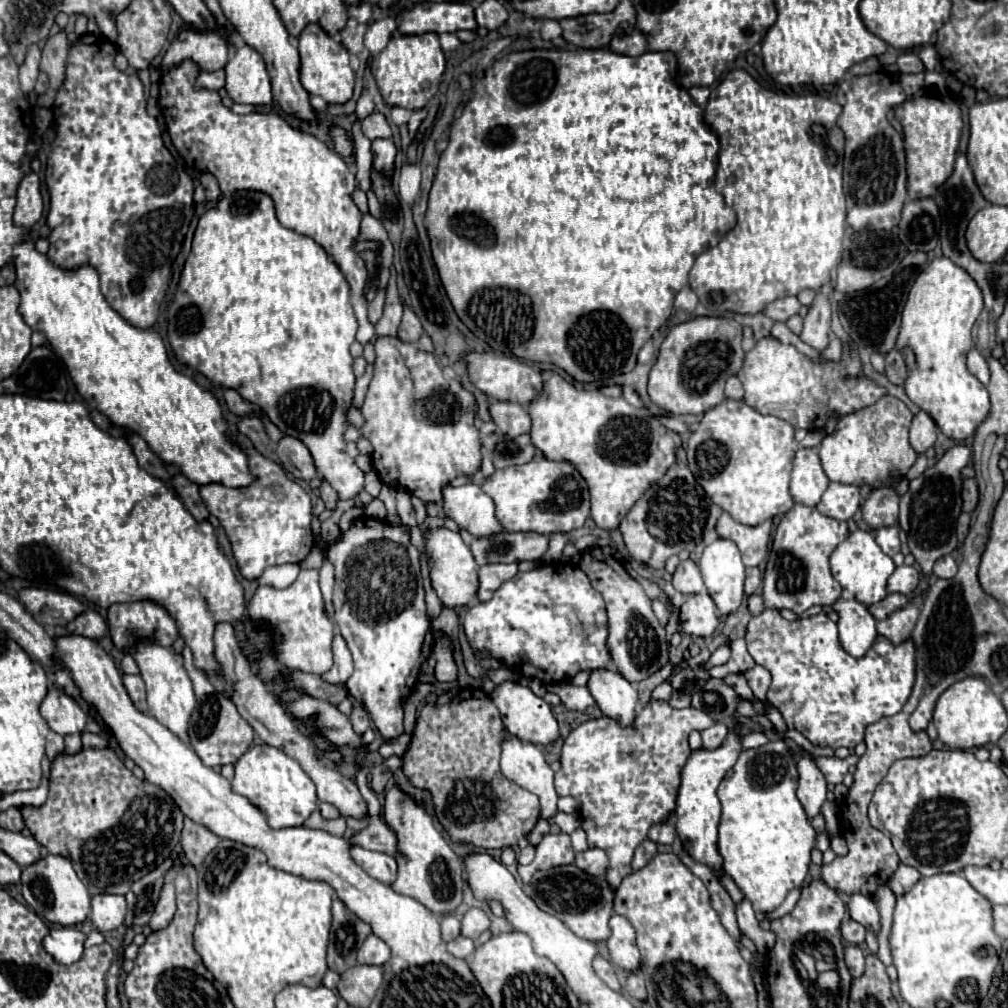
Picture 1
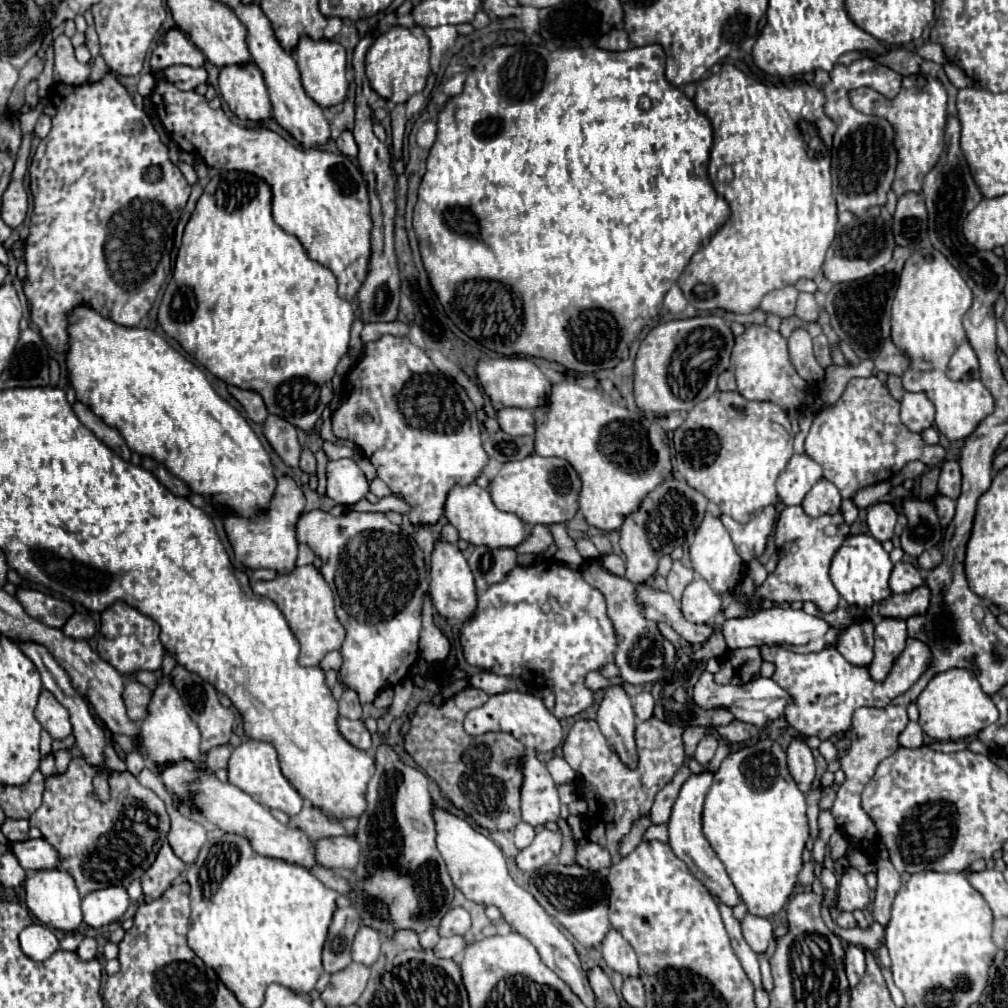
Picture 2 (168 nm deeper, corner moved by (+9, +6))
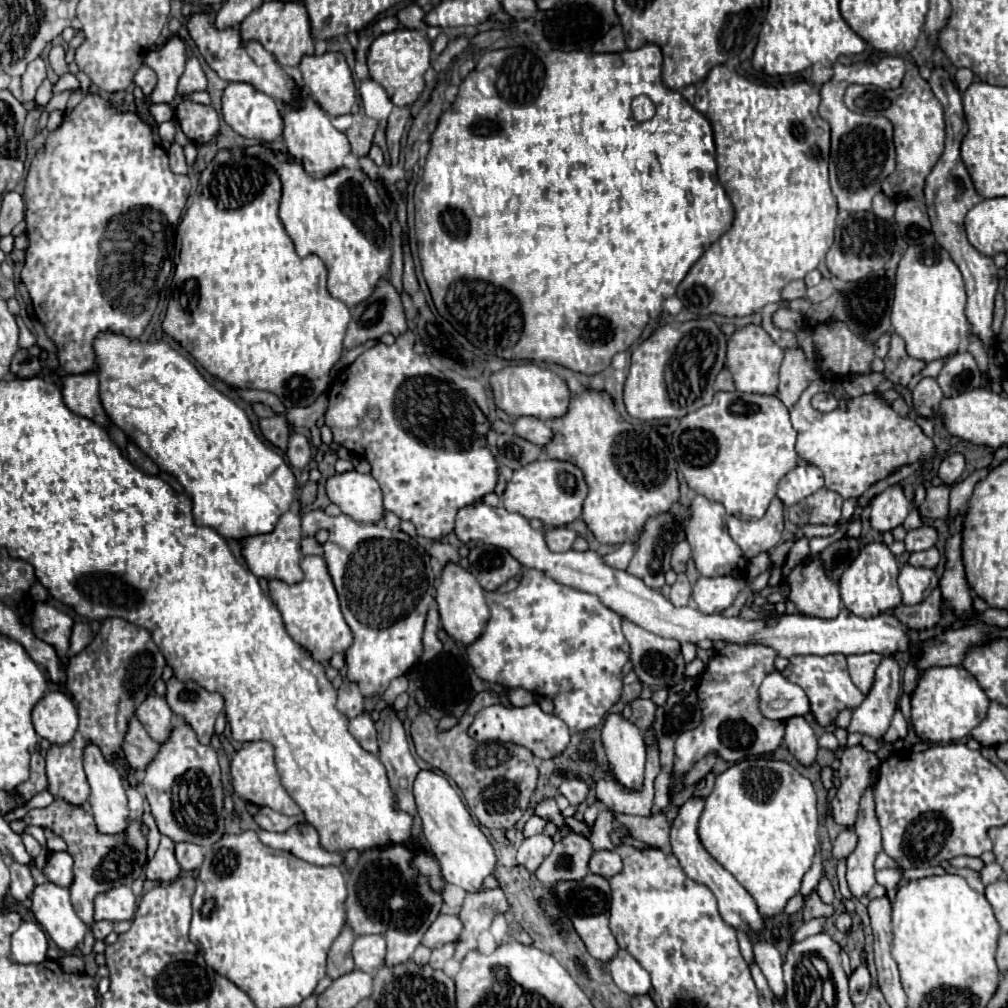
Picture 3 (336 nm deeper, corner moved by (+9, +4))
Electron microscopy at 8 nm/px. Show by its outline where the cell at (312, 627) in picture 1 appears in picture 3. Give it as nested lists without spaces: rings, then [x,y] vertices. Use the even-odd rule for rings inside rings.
[[[304,556],[302,558],[304,580],[298,584],[284,584],[280,580],[270,580],[270,598],[278,606],[284,628],[302,648],[306,648],[318,662],[330,660],[338,652],[346,652],[352,646],[352,632],[342,616],[340,600],[324,556]]]

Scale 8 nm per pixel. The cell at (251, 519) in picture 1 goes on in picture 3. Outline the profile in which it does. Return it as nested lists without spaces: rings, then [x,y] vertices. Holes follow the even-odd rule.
[[[286,512],[280,520],[274,532],[270,534],[262,534],[262,536],[252,536],[246,538],[242,542],[242,554],[246,558],[246,564],[250,568],[250,572],[256,578],[276,578],[282,580],[286,584],[296,584],[304,578],[302,568],[300,568],[300,560],[302,560],[302,552],[300,552],[300,540],[302,540],[302,532],[300,532],[300,516],[294,512]]]

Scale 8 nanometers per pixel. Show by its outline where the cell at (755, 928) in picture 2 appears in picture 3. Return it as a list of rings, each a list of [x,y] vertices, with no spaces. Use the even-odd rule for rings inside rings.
[[[756,940],[754,942],[754,956],[756,956],[756,964],[760,966],[760,970],[764,972],[766,980],[768,980],[772,994],[776,996],[776,1000],[780,1004],[784,1004],[786,984],[782,978],[782,956],[780,956],[780,952],[776,950],[776,946],[772,942]]]

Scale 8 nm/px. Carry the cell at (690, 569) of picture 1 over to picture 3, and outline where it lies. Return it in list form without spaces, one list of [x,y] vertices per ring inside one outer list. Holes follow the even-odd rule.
[[[682,572],[682,574],[678,574],[678,580],[670,588],[670,602],[674,606],[686,606],[690,600],[690,594],[692,594],[692,586],[690,586],[686,574]]]

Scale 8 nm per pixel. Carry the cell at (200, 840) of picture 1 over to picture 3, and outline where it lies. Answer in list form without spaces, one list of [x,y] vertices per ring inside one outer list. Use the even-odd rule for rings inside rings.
[[[180,842],[180,844],[176,844],[176,858],[178,858],[178,864],[184,872],[192,872],[192,870],[198,870],[202,866],[204,852],[196,844]]]

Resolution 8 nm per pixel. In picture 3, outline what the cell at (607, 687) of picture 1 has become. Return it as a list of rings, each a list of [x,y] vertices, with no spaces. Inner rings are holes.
[[[610,714],[602,728],[602,742],[614,780],[628,792],[642,790],[646,746],[640,730],[620,714]]]

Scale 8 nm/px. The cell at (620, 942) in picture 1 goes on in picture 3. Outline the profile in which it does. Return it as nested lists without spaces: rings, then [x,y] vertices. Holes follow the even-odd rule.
[[[620,950],[616,958],[608,962],[608,968],[616,986],[628,996],[642,996],[650,992],[650,974],[626,950]]]

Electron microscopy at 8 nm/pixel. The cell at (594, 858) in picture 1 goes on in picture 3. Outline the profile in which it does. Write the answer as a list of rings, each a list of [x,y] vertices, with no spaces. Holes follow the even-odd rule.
[[[616,850],[594,852],[594,856],[590,860],[590,872],[592,874],[600,874],[604,878],[612,878],[620,870],[622,870],[622,860],[620,860],[620,854]]]

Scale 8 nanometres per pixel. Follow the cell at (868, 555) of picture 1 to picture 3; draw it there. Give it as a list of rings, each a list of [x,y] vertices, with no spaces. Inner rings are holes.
[[[866,544],[858,558],[848,566],[840,580],[840,598],[846,608],[862,618],[872,618],[874,614],[882,614],[886,610],[894,610],[902,604],[898,590],[898,562],[886,544]]]

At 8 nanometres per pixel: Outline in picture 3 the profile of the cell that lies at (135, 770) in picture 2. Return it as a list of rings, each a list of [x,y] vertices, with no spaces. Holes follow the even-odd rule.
[[[149,809],[145,810],[143,818],[145,824],[149,828],[149,832],[147,835],[148,839],[147,858],[148,860],[150,860],[154,856],[159,846],[161,834],[159,833],[154,817],[152,816]]]

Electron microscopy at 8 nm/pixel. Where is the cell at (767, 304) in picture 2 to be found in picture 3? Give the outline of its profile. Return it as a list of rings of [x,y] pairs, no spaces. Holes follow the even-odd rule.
[[[794,280],[794,282],[786,284],[786,288],[782,290],[784,300],[796,300],[796,298],[802,298],[802,296],[806,296],[804,280]]]

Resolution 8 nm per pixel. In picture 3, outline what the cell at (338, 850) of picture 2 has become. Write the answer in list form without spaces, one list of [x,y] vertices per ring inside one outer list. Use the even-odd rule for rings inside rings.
[[[304,822],[302,826],[292,826],[290,830],[282,832],[282,834],[260,830],[258,836],[266,846],[278,848],[278,850],[288,850],[294,856],[298,856],[310,864],[340,866],[344,860],[344,856],[340,852],[328,852],[320,846],[318,832],[308,822]]]

